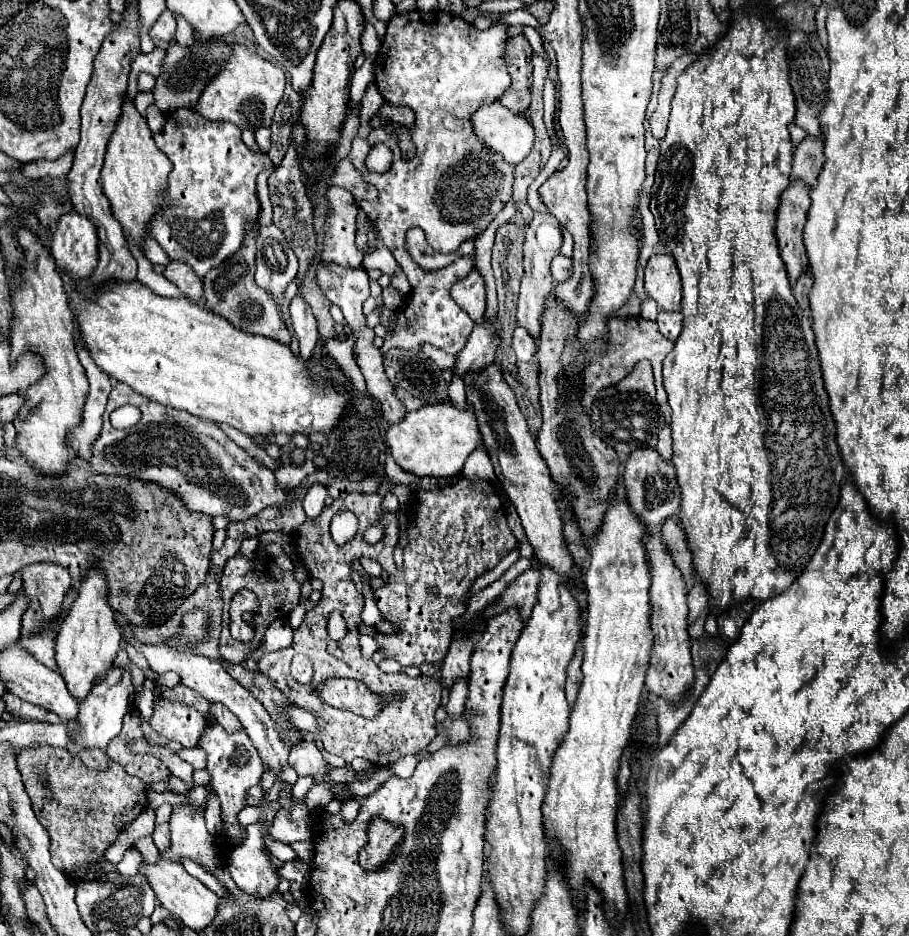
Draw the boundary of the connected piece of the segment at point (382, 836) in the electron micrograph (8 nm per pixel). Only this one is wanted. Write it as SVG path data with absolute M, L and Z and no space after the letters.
M373 819L369 829L369 843L359 853L359 863L365 869L377 869L383 861L391 857L391 851L403 839L403 831L393 827L383 819Z

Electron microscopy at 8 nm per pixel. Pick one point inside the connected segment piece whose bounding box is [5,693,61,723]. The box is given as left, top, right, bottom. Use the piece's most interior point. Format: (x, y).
(21, 709)

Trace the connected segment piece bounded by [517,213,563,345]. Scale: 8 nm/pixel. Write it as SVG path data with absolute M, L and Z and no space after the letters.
M535 213L533 221L527 227L525 233L525 245L523 245L523 279L521 279L521 289L519 289L519 301L517 301L517 325L525 327L529 335L535 339L539 345L541 337L541 323L543 323L543 311L549 295L553 293L553 277L549 273L549 263L551 259L559 253L563 243L561 237L561 225L553 215L539 215Z

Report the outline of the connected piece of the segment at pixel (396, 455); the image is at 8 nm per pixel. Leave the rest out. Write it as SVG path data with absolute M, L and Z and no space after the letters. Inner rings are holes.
M449 403L423 405L407 413L399 423L387 427L385 443L395 463L415 477L453 477L463 469L465 459L481 443L477 419L473 411L459 411Z

